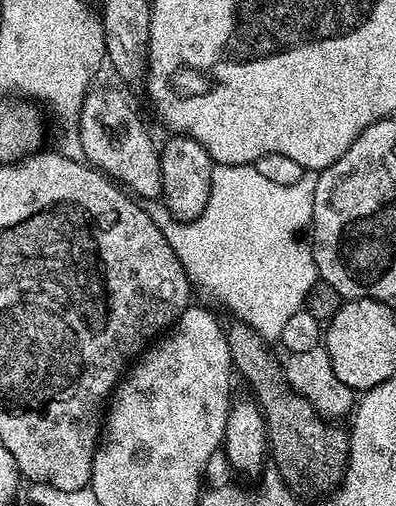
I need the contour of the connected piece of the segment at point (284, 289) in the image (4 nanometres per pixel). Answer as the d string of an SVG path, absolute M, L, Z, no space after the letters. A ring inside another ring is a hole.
M216 164L211 170L209 202L196 219L175 219L162 201L148 202L146 209L149 217L153 217L153 225L161 229L173 253L177 253L192 284L198 290L200 287L221 306L227 307L238 322L251 327L265 341L277 341L290 317L304 308L309 289L319 279L306 237L311 225L313 192L318 176L318 171L304 171L296 184L278 185L258 173L254 164Z

